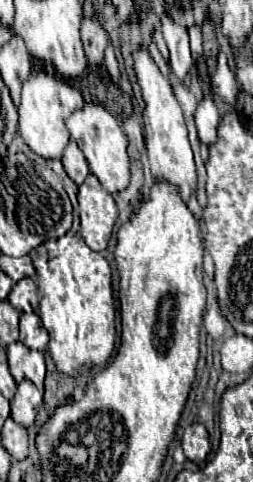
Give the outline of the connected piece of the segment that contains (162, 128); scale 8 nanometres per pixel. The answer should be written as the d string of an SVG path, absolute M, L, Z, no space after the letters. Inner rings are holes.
M139 48L133 52L133 68L137 76L137 84L141 88L141 96L145 102L143 110L143 126L145 126L145 144L151 164L151 174L155 180L167 180L175 184L181 190L181 196L185 202L189 202L191 192L197 188L197 172L193 162L193 152L187 140L187 128L185 120L181 116L179 102L171 90L169 80L159 72L155 60L145 48Z

